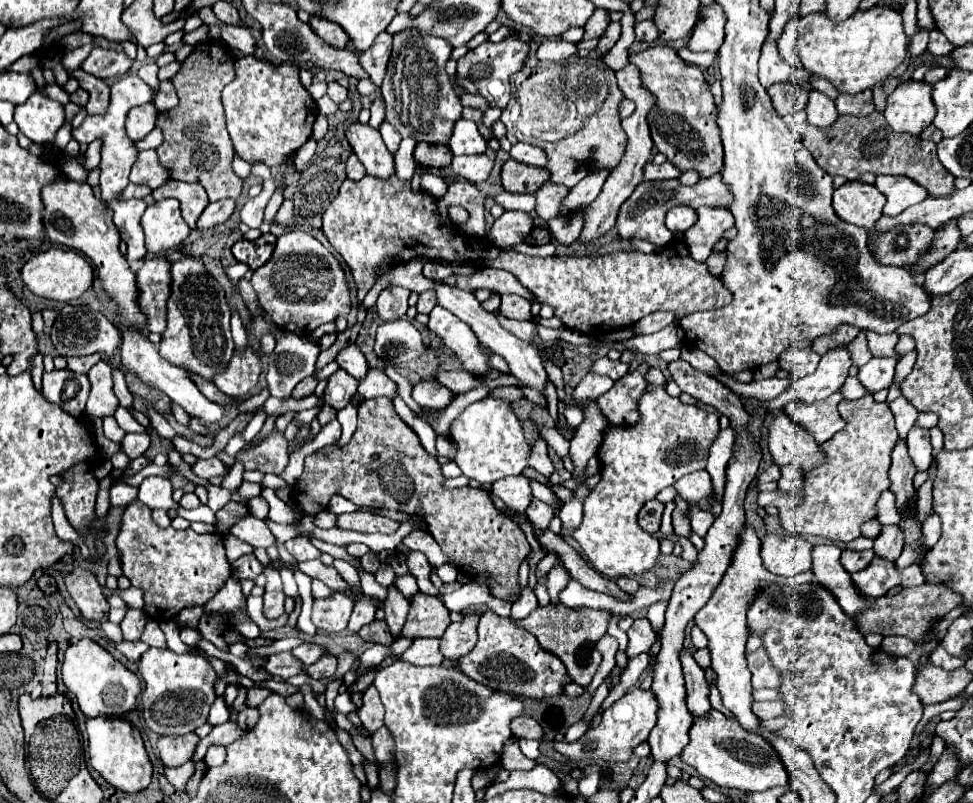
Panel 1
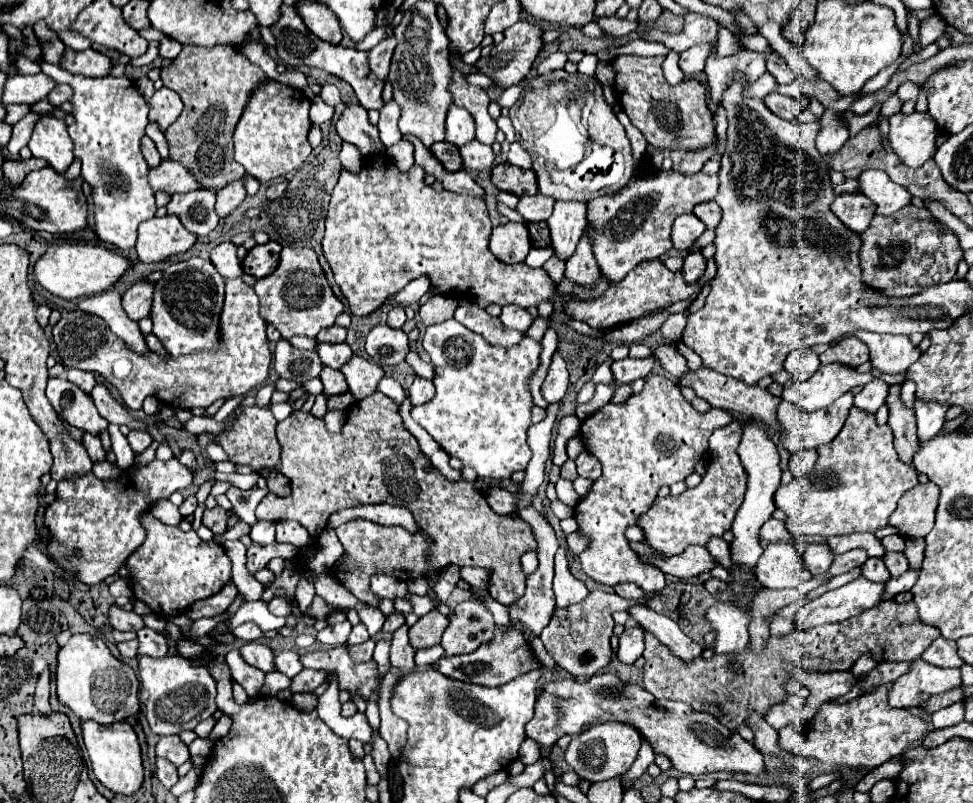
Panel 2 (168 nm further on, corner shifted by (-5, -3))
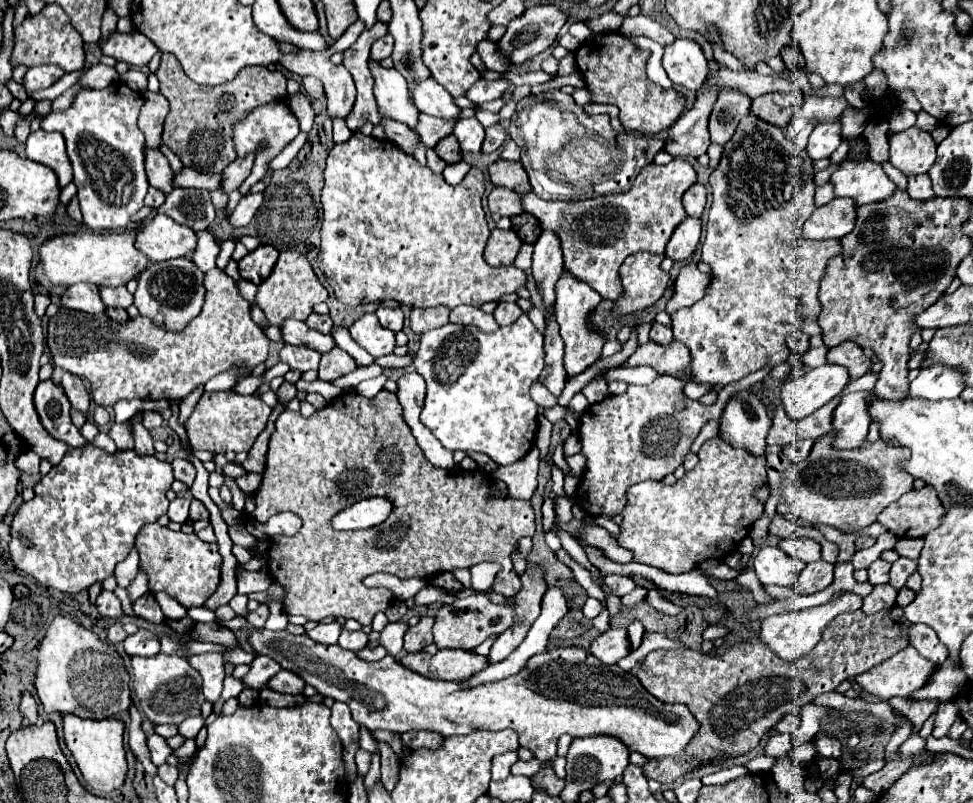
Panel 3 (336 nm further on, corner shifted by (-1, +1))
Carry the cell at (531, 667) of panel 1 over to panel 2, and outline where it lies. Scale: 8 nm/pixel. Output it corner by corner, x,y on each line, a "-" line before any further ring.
497,628
493,642
483,644
481,648
477,648
475,652
469,652
469,654
459,654
459,656
449,656
449,658
443,656
433,664
433,668
453,680
483,684
483,686
501,686
501,684
507,684
509,680
517,678
521,672
527,672
529,668
537,668
537,664
533,660
531,646
525,644
525,640
517,628
511,628
509,632
503,632
501,628

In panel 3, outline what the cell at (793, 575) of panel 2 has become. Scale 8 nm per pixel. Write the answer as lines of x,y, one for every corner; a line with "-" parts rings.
763,546
753,558
753,568
761,584
793,586
805,564
777,546

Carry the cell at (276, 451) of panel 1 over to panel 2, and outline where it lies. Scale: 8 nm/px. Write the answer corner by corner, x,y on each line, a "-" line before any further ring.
237,406
229,414
227,420
229,420
229,428
225,432
219,432
215,436
215,440
229,454
231,462
251,464
255,470
275,468
279,464
281,448
279,448
279,442
277,442
277,436
275,436
277,420
267,406
265,408
261,408
261,406

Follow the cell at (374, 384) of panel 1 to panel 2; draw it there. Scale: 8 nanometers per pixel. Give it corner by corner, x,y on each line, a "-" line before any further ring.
351,356
341,366
341,374
345,376
355,400
363,400
365,396
371,396
375,392
377,382
385,376
379,364
365,360
361,356

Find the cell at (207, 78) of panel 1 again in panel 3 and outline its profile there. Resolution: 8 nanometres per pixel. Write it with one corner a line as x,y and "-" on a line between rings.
163,54
161,58
161,64
155,72
155,76
159,78
161,82
161,94
169,100
171,104
171,110
167,114
167,120
165,120
165,130
163,130
163,142
179,156
179,160
183,162
183,166
189,166
197,172
223,172
227,164
231,164
237,154
235,154
235,148
233,148
233,126
243,120
253,108
269,102
269,100
275,100
275,98
285,98
287,96
287,78
283,72
279,70
269,70
265,66
245,66
231,82
225,82
225,84
219,84
219,86
201,86
197,82
193,82
189,76
185,76
179,60
175,60
173,54

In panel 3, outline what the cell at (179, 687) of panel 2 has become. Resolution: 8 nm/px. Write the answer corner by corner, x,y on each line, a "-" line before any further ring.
155,654
151,658
133,656
133,688
141,702
145,716
153,724
181,724
189,716
197,716
201,712
201,704
205,696
201,692
201,674
191,668
191,664
181,656

